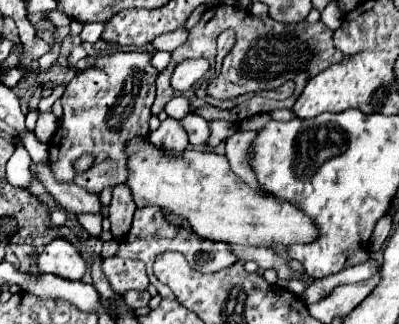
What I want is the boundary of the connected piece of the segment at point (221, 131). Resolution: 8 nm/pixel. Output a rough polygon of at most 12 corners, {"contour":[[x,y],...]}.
{"contour":[[222,120],[210,122],[206,146],[214,148],[236,130]]}

